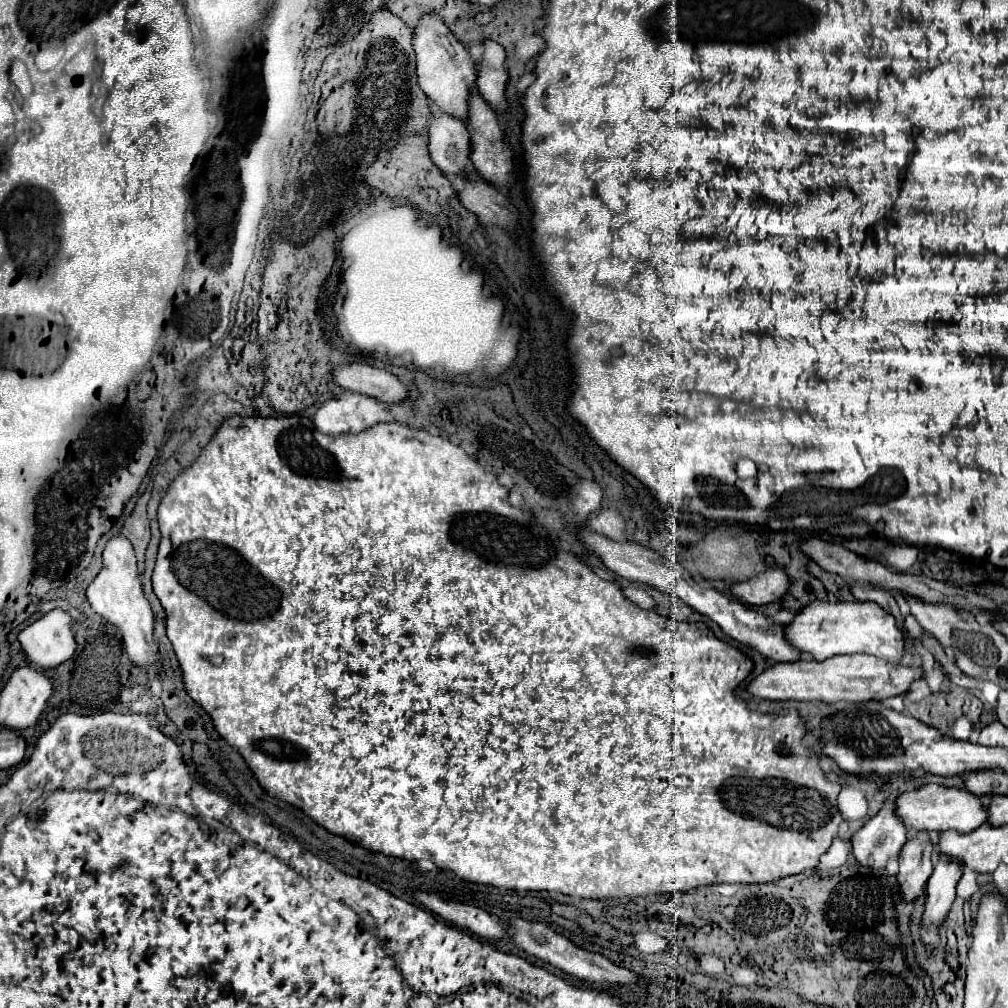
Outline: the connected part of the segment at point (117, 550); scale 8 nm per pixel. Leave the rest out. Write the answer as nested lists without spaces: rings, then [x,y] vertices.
[[[117,534],[107,542],[107,546],[103,550],[103,568],[95,576],[95,580],[87,586],[85,598],[93,612],[97,612],[99,616],[103,616],[107,622],[115,624],[121,630],[125,650],[131,658],[131,662],[135,662],[139,668],[149,668],[151,650],[153,650],[153,646],[151,646],[153,612],[151,612],[151,606],[143,594],[143,588],[139,582],[139,570],[137,570],[133,546],[123,534]]]

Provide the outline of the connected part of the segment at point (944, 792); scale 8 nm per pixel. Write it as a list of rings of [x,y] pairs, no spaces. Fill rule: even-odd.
[[[925,784],[915,790],[907,790],[895,798],[895,814],[903,820],[905,828],[915,830],[955,830],[955,832],[971,832],[985,820],[985,806],[987,800],[981,796],[975,796],[971,792],[959,790],[959,788],[945,788],[939,784]]]

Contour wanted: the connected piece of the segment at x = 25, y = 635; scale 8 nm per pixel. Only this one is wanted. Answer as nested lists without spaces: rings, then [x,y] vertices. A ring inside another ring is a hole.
[[[51,610],[19,632],[17,642],[23,646],[27,666],[37,670],[51,670],[75,652],[75,638],[71,634],[73,618],[63,610]]]

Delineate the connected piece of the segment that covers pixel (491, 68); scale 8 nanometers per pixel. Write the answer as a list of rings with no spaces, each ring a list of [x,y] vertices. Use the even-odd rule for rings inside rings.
[[[483,40],[483,58],[477,64],[477,90],[479,94],[497,110],[505,108],[505,84],[507,84],[507,70],[503,66],[505,62],[505,50],[493,42]]]

